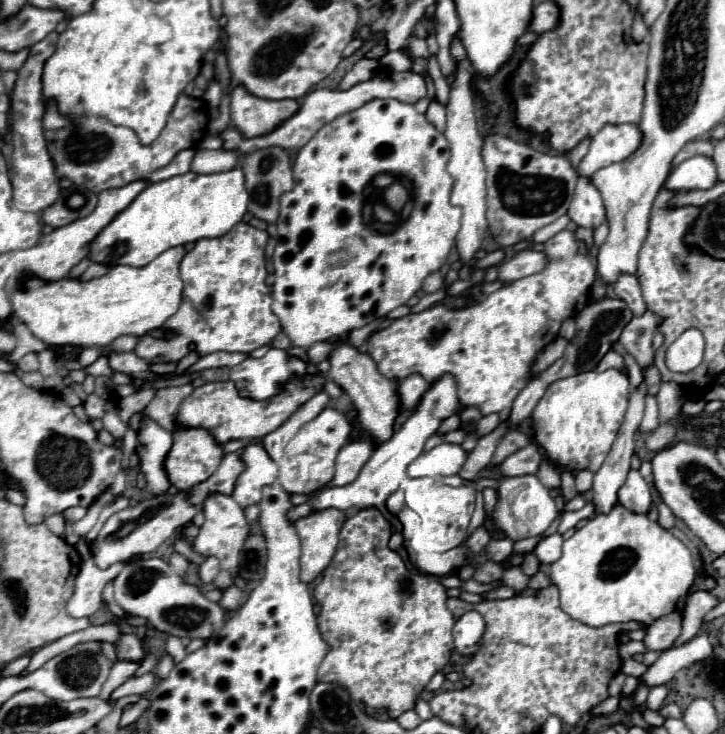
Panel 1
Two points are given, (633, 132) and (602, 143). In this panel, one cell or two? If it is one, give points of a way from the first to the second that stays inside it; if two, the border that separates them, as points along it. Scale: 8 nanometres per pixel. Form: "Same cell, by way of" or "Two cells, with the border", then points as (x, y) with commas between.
Same cell, by way of (609, 150)

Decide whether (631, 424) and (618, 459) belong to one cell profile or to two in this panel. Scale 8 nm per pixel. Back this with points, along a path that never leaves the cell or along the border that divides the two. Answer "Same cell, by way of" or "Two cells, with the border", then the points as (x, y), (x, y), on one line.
Same cell, by way of (617, 458)

